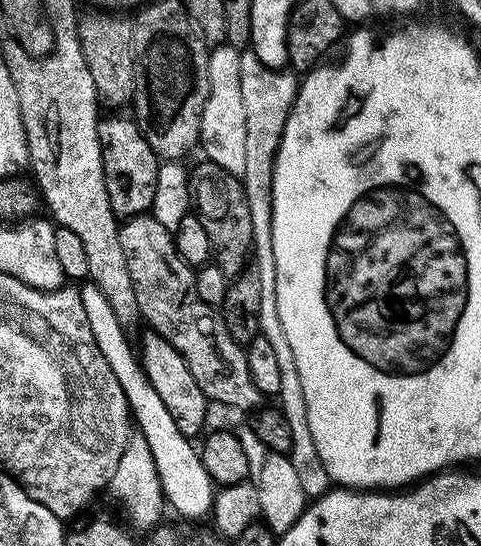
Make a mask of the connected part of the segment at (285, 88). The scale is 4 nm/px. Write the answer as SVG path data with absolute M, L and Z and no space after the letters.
M249 49L240 54L240 93L244 100L244 173L242 174L242 188L246 190L248 197L248 217L252 217L252 267L260 277L260 329L259 335L263 335L272 345L272 353L276 353L276 369L280 373L280 393L276 397L277 406L281 407L284 417L288 417L288 425L292 428L292 449L289 456L292 461L292 469L296 469L296 477L304 489L307 500L319 499L331 490L332 484L328 477L328 469L324 469L324 461L320 461L320 453L316 453L316 441L312 441L312 429L308 429L308 405L304 401L304 385L300 385L300 369L296 369L296 357L292 357L292 345L288 345L288 333L286 326L280 321L280 309L276 301L276 253L272 253L272 181L274 180L274 162L276 153L280 149L280 141L284 137L284 125L290 116L292 105L298 96L300 79L293 70L275 69L264 65L260 57Z

